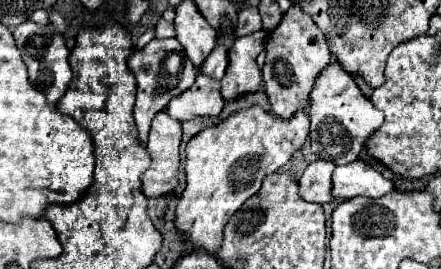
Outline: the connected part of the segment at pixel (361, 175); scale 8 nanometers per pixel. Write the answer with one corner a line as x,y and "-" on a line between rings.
353,161
337,167
333,173
333,193
337,199
351,199
357,195
375,199
393,189
394,184
365,161

